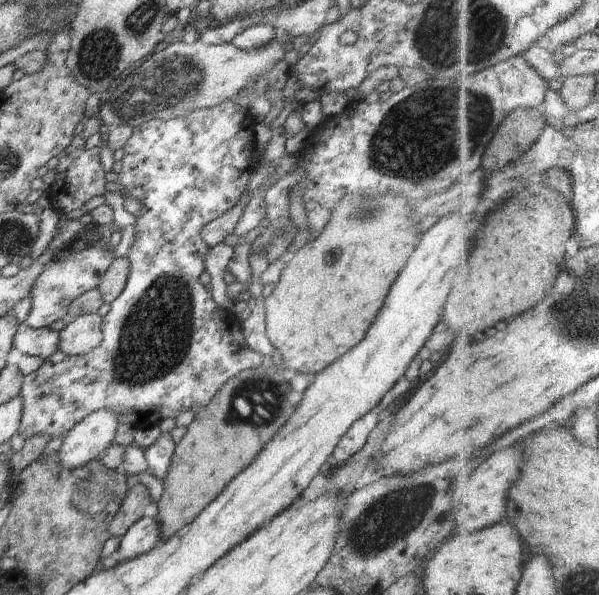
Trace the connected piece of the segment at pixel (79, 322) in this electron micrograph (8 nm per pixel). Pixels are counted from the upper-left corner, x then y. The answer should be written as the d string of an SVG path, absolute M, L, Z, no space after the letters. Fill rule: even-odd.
M83 314L68 320L68 324L59 332L59 350L70 356L84 356L101 345L103 334L101 331L102 317L98 314Z

